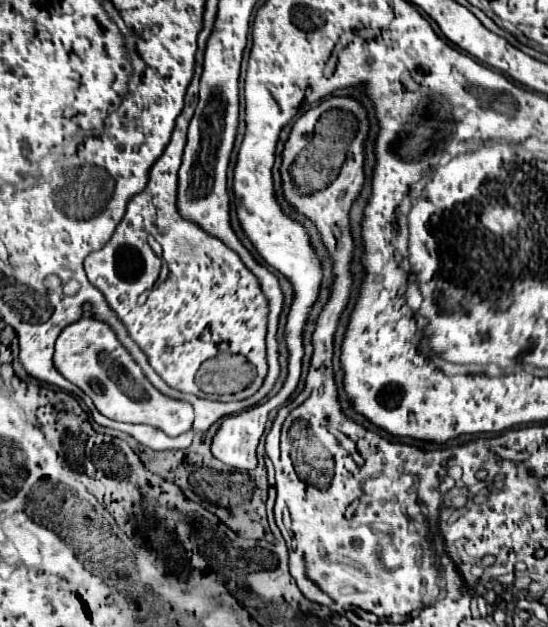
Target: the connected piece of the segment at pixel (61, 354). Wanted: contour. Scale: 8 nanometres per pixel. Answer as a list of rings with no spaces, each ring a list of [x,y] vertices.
[[[89,309],[75,325],[63,329],[55,343],[57,371],[91,397],[101,415],[123,423],[145,423],[163,429],[169,437],[177,437],[191,427],[191,405],[161,395],[141,373],[125,347],[117,341],[107,323],[89,317]]]

